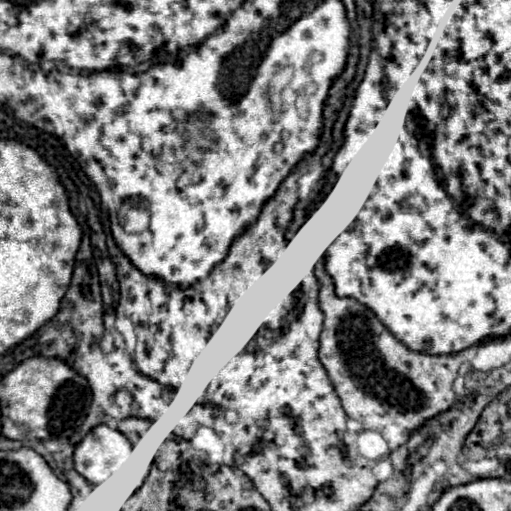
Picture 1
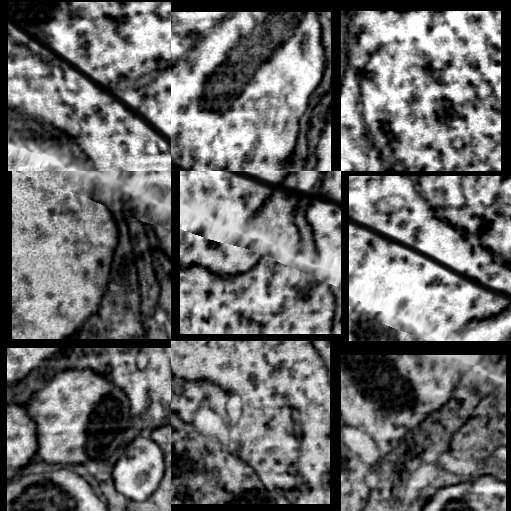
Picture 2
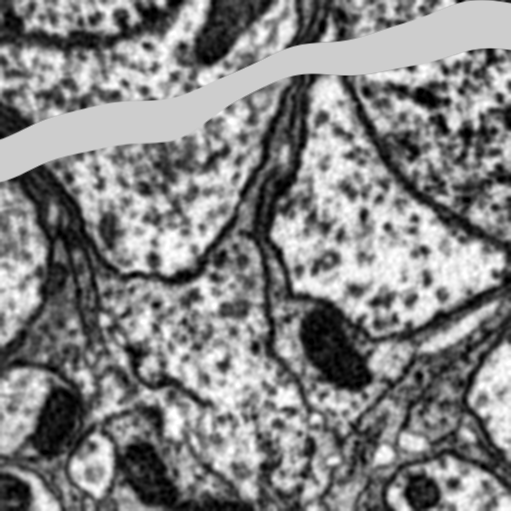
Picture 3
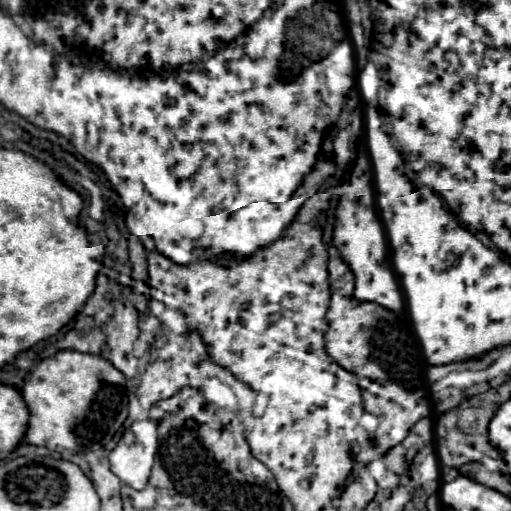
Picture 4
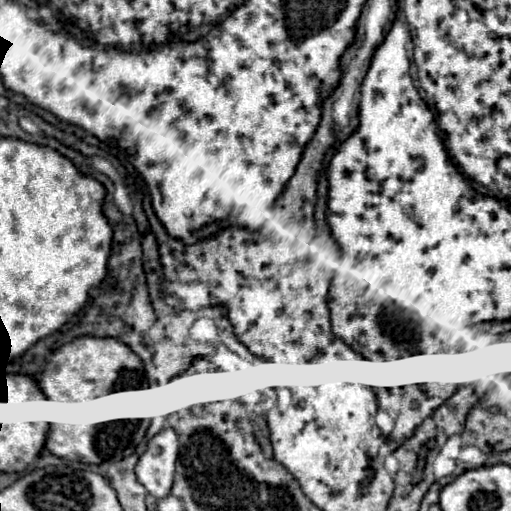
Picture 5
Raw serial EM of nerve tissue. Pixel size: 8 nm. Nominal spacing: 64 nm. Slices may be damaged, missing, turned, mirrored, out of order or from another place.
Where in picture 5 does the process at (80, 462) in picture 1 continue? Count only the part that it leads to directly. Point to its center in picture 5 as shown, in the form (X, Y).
(156, 469)

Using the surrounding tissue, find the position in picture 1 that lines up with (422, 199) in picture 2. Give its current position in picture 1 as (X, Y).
(445, 202)

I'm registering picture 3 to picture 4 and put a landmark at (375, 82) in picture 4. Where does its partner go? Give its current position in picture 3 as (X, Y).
(332, 28)

